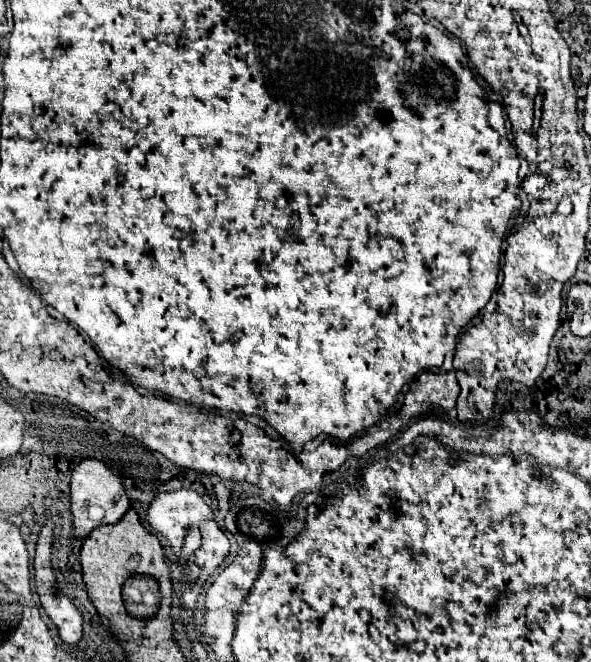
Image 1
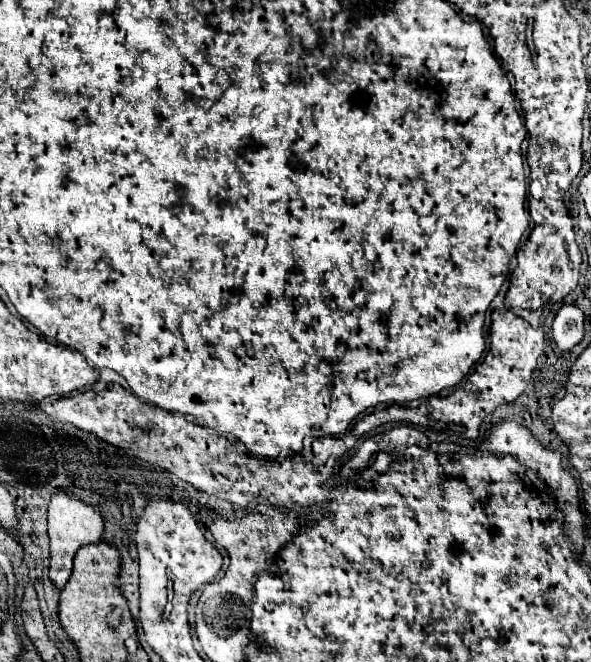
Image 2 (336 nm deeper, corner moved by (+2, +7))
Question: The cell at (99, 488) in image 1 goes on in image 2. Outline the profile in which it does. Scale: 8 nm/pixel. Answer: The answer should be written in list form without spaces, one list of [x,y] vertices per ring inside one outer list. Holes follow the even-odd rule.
[[[58,491],[48,505],[48,535],[50,535],[50,581],[54,583],[54,587],[60,591],[70,573],[72,573],[72,559],[76,555],[76,551],[82,545],[88,543],[98,543],[104,531],[104,521],[102,515],[92,507],[82,503],[78,497],[68,495],[64,491]]]

